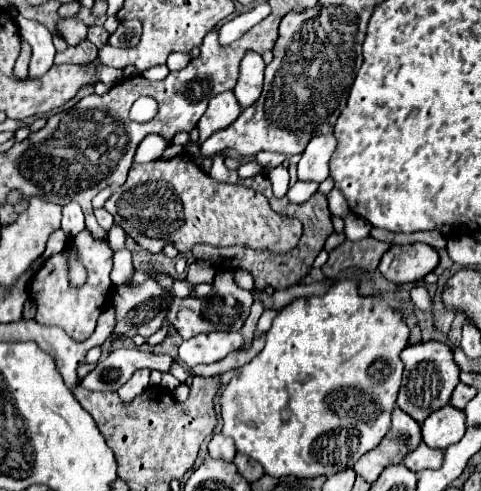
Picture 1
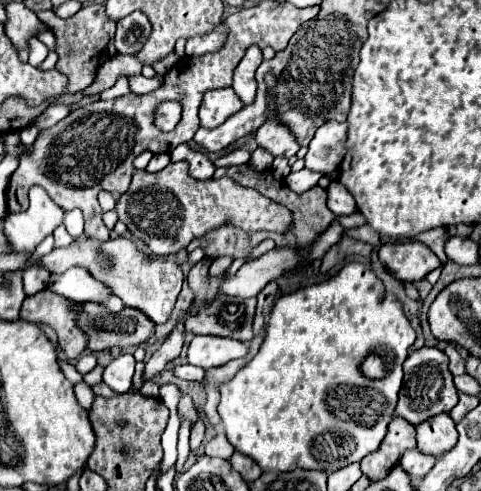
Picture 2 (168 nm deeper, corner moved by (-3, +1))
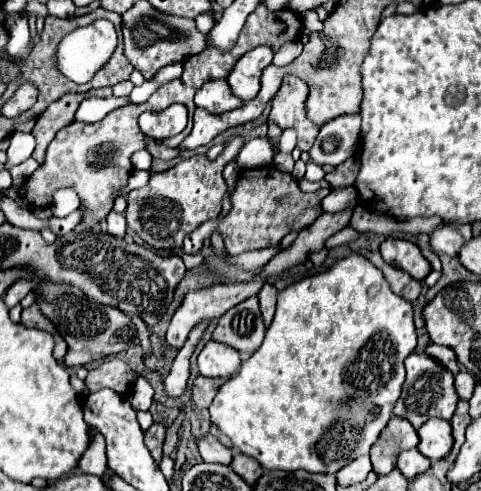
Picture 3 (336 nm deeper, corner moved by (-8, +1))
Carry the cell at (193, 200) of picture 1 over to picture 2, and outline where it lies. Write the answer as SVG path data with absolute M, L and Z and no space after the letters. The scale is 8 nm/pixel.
M171 162L157 174L137 170L131 180L129 192L119 198L115 210L127 230L135 238L143 240L157 256L175 254L183 250L193 238L199 238L207 230L231 220L235 220L235 226L245 232L285 232L291 226L291 212L285 206L263 198L253 188L235 184L227 176L219 180L199 182L189 176L187 162Z

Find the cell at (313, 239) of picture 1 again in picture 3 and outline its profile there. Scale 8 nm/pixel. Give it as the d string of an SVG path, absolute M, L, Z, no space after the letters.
M274 164L262 166L260 170L242 170L236 180L234 190L230 192L230 212L222 218L208 220L198 226L192 234L184 238L182 250L186 254L196 254L202 248L202 242L218 230L224 238L228 254L242 254L246 250L260 250L268 246L276 246L288 232L306 230L320 214L322 214L322 198L328 196L330 190L318 190L306 194L298 188L298 180L292 174L280 172Z

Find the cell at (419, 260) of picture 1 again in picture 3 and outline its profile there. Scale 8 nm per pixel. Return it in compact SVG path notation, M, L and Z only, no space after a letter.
M388 238L380 244L380 254L382 254L384 262L388 262L396 268L402 268L416 280L424 280L432 270L430 262L422 256L418 244L414 244L410 240Z

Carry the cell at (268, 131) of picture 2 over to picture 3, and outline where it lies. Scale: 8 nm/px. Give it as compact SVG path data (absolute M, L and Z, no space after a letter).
M286 74L282 78L280 90L272 98L272 110L268 116L282 130L288 130L288 128L296 130L298 134L296 146L300 150L310 150L320 130L320 126L308 122L306 118L306 110L304 110L306 96L308 96L308 86L300 78Z

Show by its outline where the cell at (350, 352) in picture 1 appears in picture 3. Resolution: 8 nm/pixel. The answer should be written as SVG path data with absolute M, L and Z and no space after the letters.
M350 254L348 258L338 260L330 270L316 274L316 276L308 276L278 294L276 316L270 328L266 330L262 346L246 362L242 362L236 376L226 380L218 388L210 404L210 420L232 440L234 448L238 448L246 456L256 458L266 470L286 470L286 472L306 470L306 472L336 474L340 468L344 468L352 460L366 456L372 444L380 438L380 432L386 428L388 420L392 418L394 404L400 398L400 390L404 382L404 360L406 356L414 352L414 348L416 348L416 330L414 330L414 320L412 320L412 304L392 292L392 288L382 276L382 270L378 270L368 258L360 254Z

